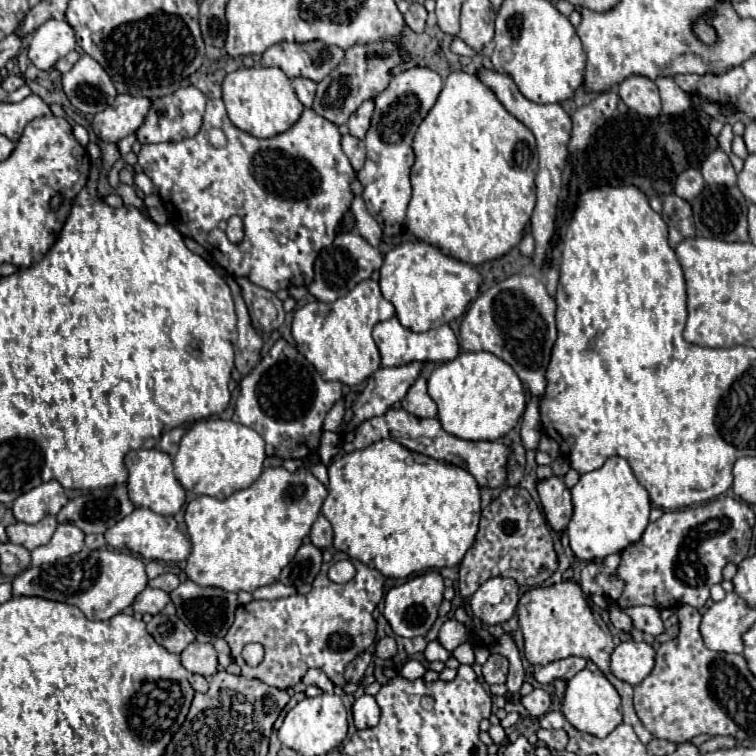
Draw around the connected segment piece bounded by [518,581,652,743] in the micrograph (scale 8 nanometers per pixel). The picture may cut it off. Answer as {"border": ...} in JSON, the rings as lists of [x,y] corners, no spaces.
{"border":[[[562,581],[562,583],[550,585],[550,587],[534,587],[534,589],[526,591],[518,601],[518,619],[520,619],[520,629],[524,633],[524,657],[532,665],[548,665],[552,661],[558,661],[558,659],[564,659],[570,655],[592,659],[606,673],[608,681],[620,693],[624,723],[634,727],[634,731],[642,743],[650,743],[652,735],[644,729],[644,725],[640,723],[640,719],[636,717],[634,707],[632,707],[632,685],[616,679],[608,671],[610,653],[614,651],[614,643],[610,637],[604,635],[604,631],[596,623],[578,583]]]}

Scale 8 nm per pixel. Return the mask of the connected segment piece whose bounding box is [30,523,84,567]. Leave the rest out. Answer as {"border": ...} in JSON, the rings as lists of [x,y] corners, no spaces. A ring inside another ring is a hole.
{"border":[[[62,523],[56,527],[52,539],[46,545],[30,551],[32,567],[54,563],[56,559],[62,559],[62,557],[70,557],[78,553],[82,547],[84,547],[84,533],[72,523]]]}

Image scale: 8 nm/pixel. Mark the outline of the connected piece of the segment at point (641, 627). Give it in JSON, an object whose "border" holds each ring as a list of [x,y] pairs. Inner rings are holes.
{"border":[[[644,605],[644,607],[624,607],[622,611],[632,617],[634,627],[642,633],[648,633],[648,635],[656,637],[664,631],[660,611],[656,607],[648,607],[648,605]]]}

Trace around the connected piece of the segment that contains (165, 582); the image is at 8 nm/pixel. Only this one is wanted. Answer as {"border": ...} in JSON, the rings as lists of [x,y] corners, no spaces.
{"border":[[[164,573],[164,575],[158,575],[156,579],[152,579],[148,585],[150,587],[158,587],[158,589],[170,593],[170,591],[174,591],[180,585],[180,579],[174,573]]]}

